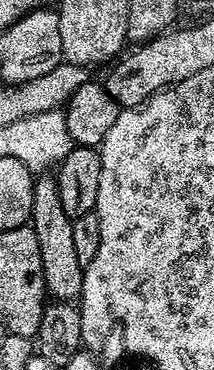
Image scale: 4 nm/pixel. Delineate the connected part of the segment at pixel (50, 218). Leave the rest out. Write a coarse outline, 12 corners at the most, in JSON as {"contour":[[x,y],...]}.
{"contour":[[55,176],[36,177],[30,224],[47,296],[79,298],[84,265]]}

